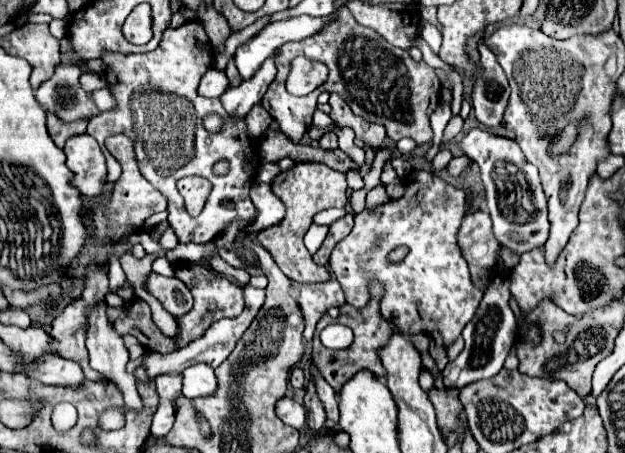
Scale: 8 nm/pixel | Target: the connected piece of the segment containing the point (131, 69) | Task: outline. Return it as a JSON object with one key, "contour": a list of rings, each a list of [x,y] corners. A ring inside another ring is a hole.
{"contour":[[[185,22],[177,28],[169,28],[163,34],[163,44],[153,52],[127,54],[103,52],[101,56],[105,68],[105,78],[111,84],[111,94],[115,96],[115,108],[103,110],[93,116],[87,126],[87,134],[95,136],[101,148],[105,148],[105,138],[113,134],[125,134],[133,140],[135,158],[141,174],[167,198],[169,224],[175,230],[179,242],[209,242],[235,218],[251,220],[255,216],[255,206],[249,198],[251,172],[247,172],[245,162],[253,160],[259,164],[257,142],[245,132],[245,122],[235,122],[233,128],[227,120],[219,100],[211,100],[197,94],[201,76],[213,68],[215,52],[209,46],[209,38],[201,22]],[[207,114],[219,114],[223,118],[223,128],[219,132],[209,132],[203,126]],[[217,160],[229,160],[231,170],[227,176],[215,176],[213,164]],[[185,176],[203,176],[212,184],[212,192],[206,207],[197,218],[191,218],[181,202],[177,182]],[[229,198],[235,202],[235,210],[227,210],[221,202]]]}

